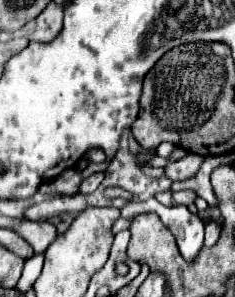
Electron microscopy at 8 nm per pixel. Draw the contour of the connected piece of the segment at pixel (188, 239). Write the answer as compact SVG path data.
M149 199L125 205L121 209L121 217L131 217L135 213L147 213L147 211L155 211L161 217L165 227L175 235L179 251L187 261L191 261L199 253L199 249L203 247L203 231L205 231L205 225L199 215L193 215L183 205L165 207L157 199Z

